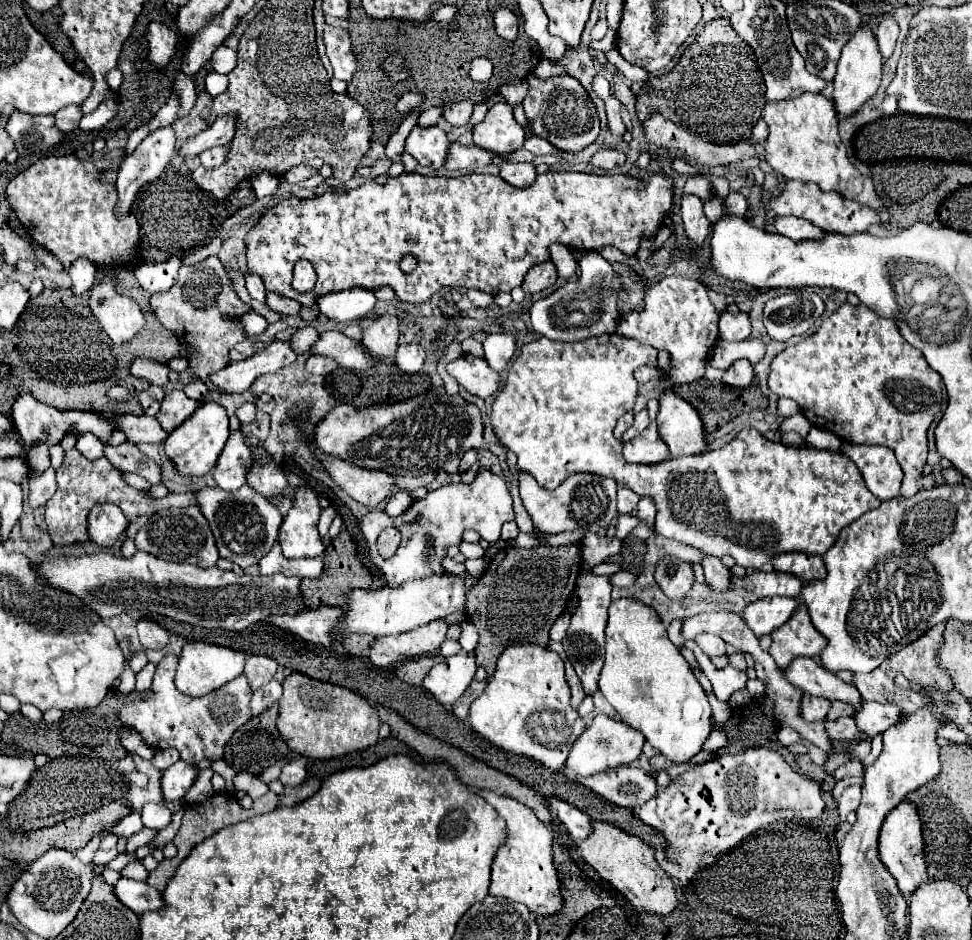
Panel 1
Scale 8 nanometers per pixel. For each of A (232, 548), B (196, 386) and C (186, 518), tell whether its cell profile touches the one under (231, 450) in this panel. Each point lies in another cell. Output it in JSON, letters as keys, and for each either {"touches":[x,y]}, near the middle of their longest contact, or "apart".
{"A":{"touches":[228,490]},"B":"apart","C":"apart"}

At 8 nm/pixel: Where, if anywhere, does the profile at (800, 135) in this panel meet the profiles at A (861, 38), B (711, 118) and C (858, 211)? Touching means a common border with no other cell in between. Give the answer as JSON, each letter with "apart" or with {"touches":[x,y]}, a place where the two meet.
{"A":{"touches":[834,110]},"B":{"touches":[762,109]},"C":{"touches":[834,192]}}

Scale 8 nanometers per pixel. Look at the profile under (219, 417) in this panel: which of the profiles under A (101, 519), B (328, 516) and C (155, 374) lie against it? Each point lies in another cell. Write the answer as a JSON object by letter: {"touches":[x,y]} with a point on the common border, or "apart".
{"A":"apart","B":"apart","C":"apart"}

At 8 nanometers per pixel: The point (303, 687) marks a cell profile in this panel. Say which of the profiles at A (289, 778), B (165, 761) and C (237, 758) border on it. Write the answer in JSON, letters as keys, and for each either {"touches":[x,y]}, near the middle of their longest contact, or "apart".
{"A":{"touches":[300,755]},"B":"apart","C":{"touches":[284,742]}}

